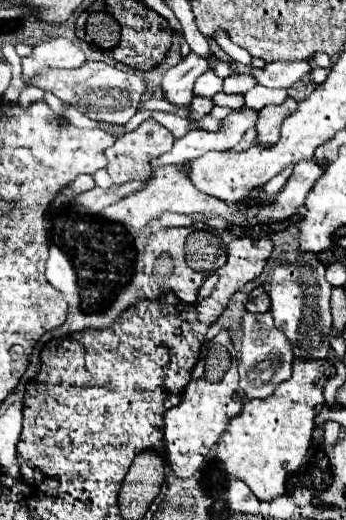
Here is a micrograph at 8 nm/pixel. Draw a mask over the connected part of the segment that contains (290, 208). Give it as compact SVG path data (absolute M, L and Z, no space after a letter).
M299 162L295 164L287 184L283 190L271 200L269 206L261 208L255 218L247 220L247 226L259 224L259 222L269 222L269 220L283 220L289 218L297 212L297 208L305 202L305 196L313 188L313 184L323 176L325 166L317 162Z

